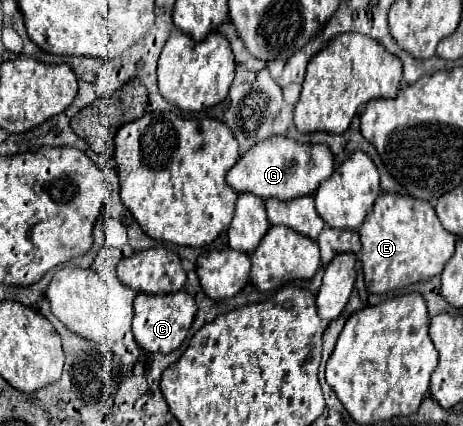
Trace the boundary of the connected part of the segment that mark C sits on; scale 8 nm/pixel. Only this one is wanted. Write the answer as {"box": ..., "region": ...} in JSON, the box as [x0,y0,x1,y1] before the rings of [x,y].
{"box":[132,291,196,353],"region":[[[176,291],[168,295],[138,293],[134,299],[134,321],[132,321],[134,341],[138,343],[140,349],[150,353],[172,353],[186,339],[194,315],[196,315],[196,303],[194,297],[186,291]]]}

